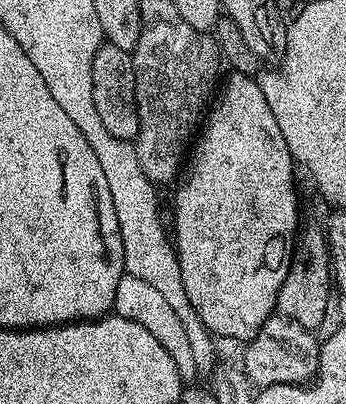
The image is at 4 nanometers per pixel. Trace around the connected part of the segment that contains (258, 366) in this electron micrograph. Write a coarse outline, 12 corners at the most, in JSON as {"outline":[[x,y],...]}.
{"outline":[[280,313],[244,344],[258,388],[308,384],[319,339]]}

